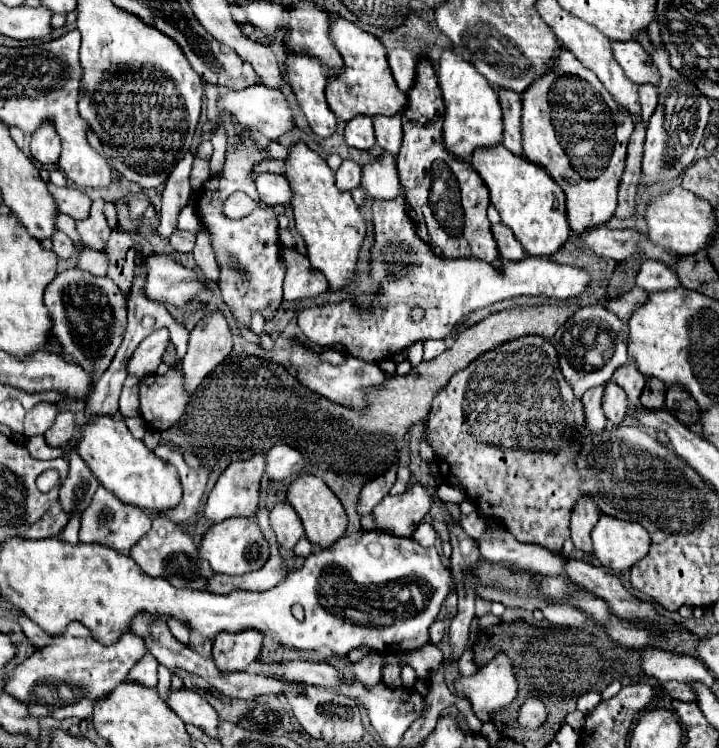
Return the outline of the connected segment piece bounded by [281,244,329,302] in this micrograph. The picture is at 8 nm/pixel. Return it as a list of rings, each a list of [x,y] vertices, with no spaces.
[[[283,244],[281,248],[283,248],[283,262],[287,264],[285,284],[283,284],[285,300],[291,302],[291,300],[319,296],[329,288],[329,282],[323,276],[323,272],[315,270],[301,252],[297,252],[295,248],[287,248]]]

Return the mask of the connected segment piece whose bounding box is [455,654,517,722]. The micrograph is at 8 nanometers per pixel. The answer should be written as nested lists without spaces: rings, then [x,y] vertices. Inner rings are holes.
[[[505,654],[495,656],[473,676],[459,676],[455,680],[455,690],[471,702],[477,718],[487,722],[493,710],[505,708],[517,696],[511,660]]]

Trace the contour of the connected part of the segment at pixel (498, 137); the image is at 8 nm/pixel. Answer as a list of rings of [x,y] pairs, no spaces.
[[[453,50],[441,54],[439,60],[439,86],[445,100],[445,122],[443,122],[443,138],[447,150],[461,160],[469,160],[471,152],[481,146],[495,146],[503,140],[503,120],[501,106],[495,94],[495,88],[471,66],[467,60],[457,58]]]

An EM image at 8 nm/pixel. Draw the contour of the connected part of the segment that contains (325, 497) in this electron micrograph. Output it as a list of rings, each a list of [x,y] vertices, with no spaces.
[[[301,474],[297,480],[293,480],[287,488],[287,500],[293,506],[293,510],[299,514],[299,518],[305,526],[305,536],[309,538],[311,544],[319,544],[321,548],[327,548],[337,538],[343,536],[343,532],[347,528],[347,514],[343,510],[343,504],[333,494],[333,490],[317,476]]]

